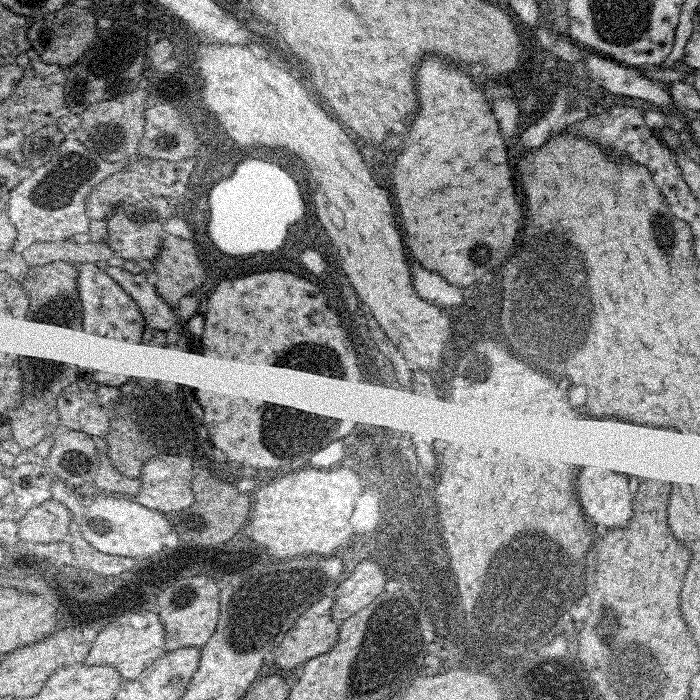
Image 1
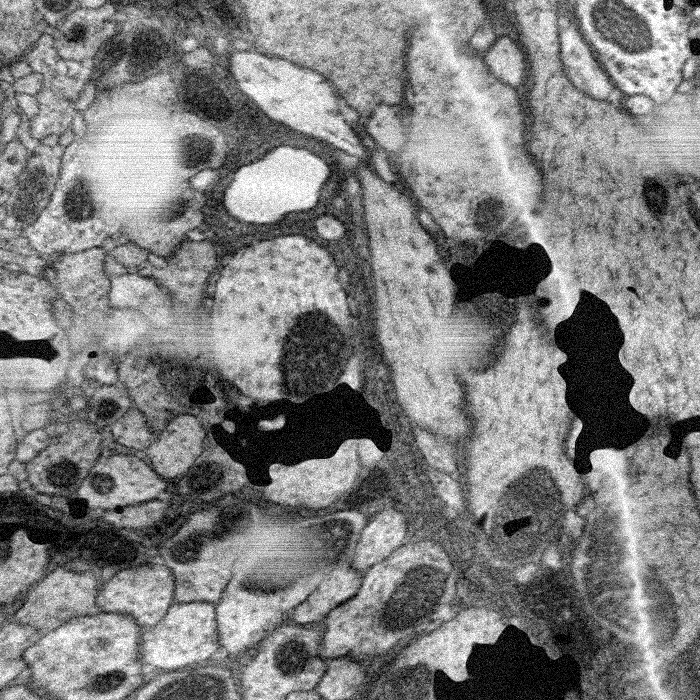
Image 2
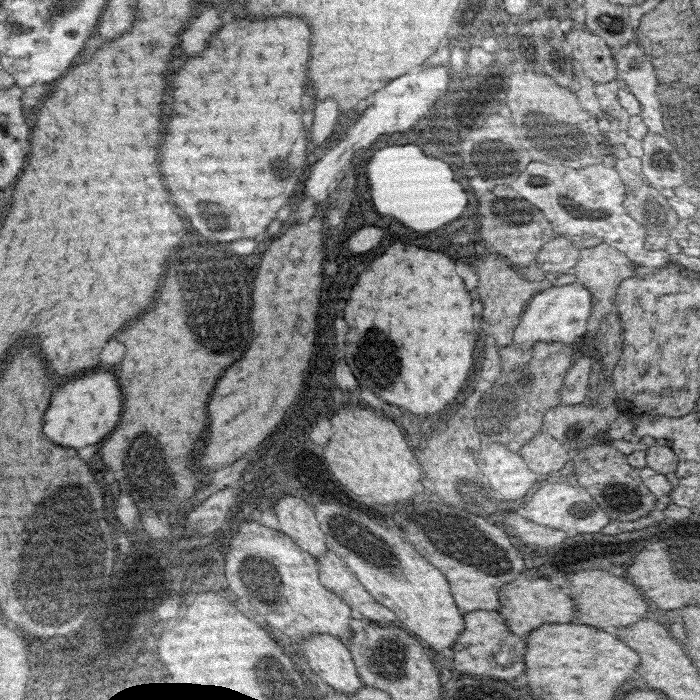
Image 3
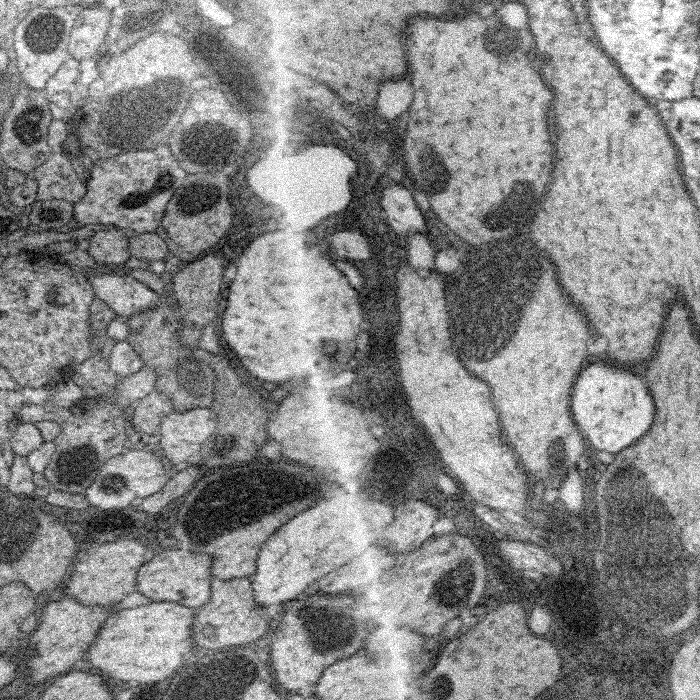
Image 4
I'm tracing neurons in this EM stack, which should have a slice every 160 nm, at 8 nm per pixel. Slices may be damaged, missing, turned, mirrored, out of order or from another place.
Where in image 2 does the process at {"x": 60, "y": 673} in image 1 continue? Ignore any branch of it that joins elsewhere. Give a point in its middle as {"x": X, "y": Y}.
{"x": 91, "y": 661}

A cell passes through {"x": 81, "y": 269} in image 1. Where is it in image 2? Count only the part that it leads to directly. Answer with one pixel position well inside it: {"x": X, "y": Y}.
{"x": 125, "y": 327}

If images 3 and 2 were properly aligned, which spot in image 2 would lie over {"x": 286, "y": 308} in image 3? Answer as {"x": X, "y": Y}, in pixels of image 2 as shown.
{"x": 414, "y": 297}

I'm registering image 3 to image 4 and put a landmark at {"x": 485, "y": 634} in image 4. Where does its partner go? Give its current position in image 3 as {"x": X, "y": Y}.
{"x": 219, "y": 611}

